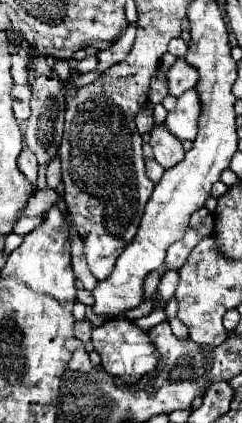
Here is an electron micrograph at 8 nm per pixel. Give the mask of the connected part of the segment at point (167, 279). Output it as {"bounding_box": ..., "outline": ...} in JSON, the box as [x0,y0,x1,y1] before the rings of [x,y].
{"bounding_box":[158,271,178,307],"outline":[[[166,271],[164,275],[162,275],[162,279],[160,279],[160,285],[158,285],[158,289],[160,289],[160,293],[162,293],[162,303],[160,303],[160,307],[166,307],[166,303],[168,303],[168,299],[174,295],[174,291],[176,291],[176,285],[178,285],[178,271]]]}

